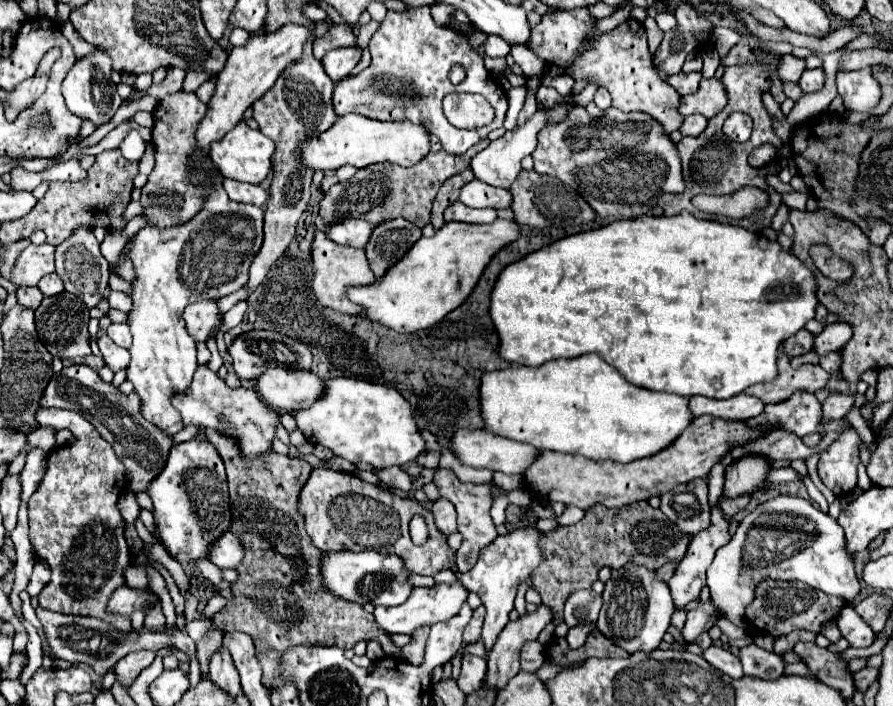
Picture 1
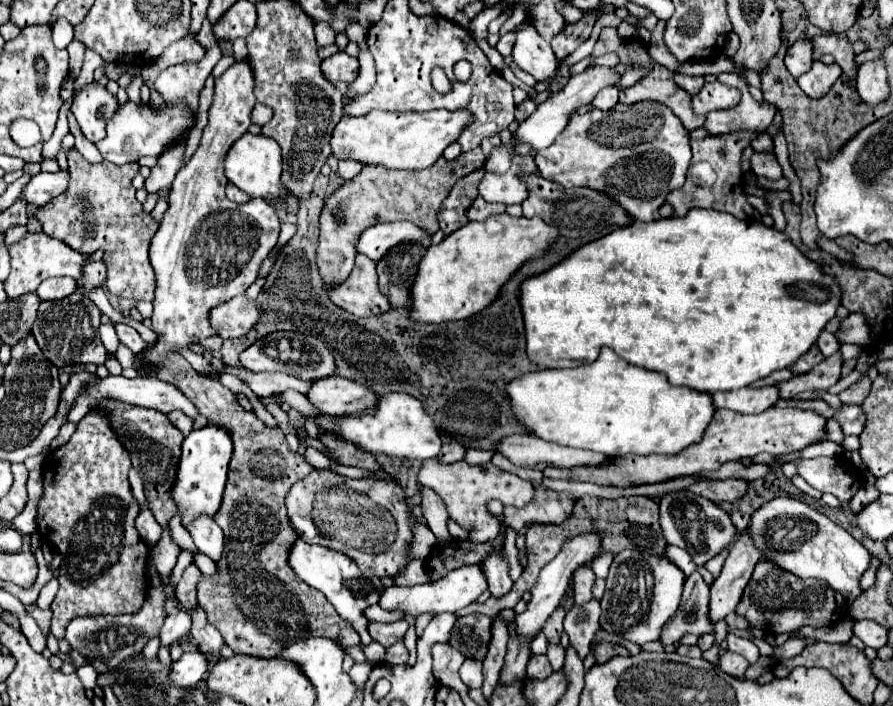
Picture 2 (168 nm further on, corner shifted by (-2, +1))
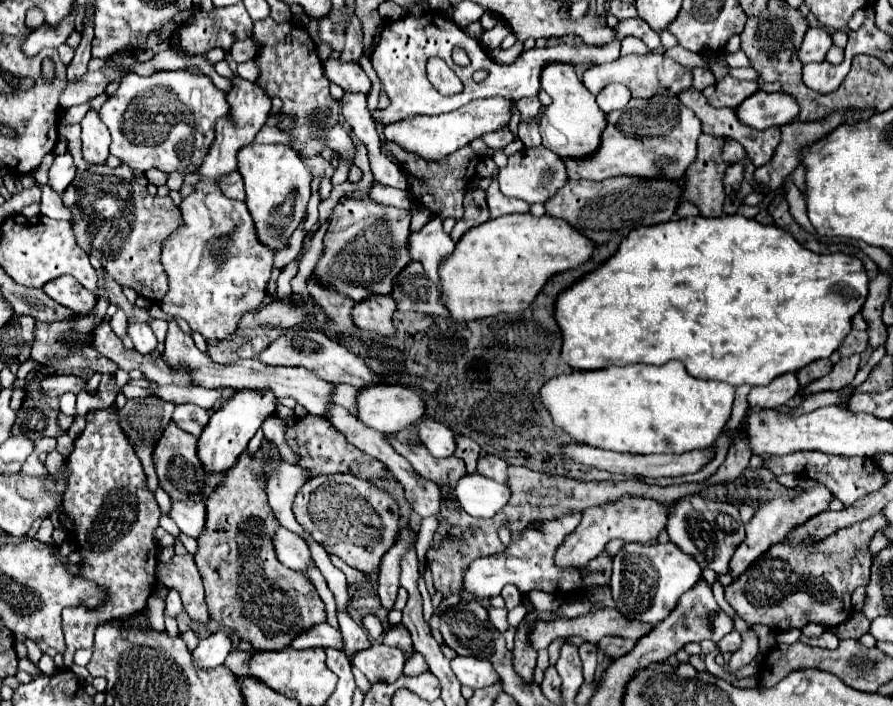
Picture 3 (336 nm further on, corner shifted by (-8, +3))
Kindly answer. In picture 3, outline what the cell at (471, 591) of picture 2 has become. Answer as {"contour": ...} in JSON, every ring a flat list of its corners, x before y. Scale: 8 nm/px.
{"contour":[[578,511,568,513,560,519,554,521,546,521,542,523,538,529,528,529,524,531,510,547,506,547,504,553,498,555,490,555,490,557,480,557,476,561,472,561,468,565,468,569,464,571,464,593,472,595,474,599,482,601,482,599,490,599,500,595,502,587,512,583,520,589,520,593,528,593,532,589,540,589,546,593,558,593,558,595,572,595,576,589,586,589,592,585,606,585,610,583,610,573,612,573,612,557,602,553,598,555,598,559,592,559,586,567,586,573,582,571,560,571,554,565,554,553,558,549,558,545,564,541,564,537,568,533,572,533,578,523,580,523,582,515]]}

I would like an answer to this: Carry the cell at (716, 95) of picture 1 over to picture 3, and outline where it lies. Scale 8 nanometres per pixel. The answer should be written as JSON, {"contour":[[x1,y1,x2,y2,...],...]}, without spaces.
{"contour":[[724,77,716,83,716,93,708,99,708,103,712,107,730,107,736,109,746,97,750,97,752,93,756,93,760,87,758,83,752,81,738,81,734,77]]}

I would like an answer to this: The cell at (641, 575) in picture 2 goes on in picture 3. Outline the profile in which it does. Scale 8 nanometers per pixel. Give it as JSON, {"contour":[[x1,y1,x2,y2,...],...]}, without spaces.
{"contour":[[626,543,614,557,612,569,612,599,620,615,626,619,636,617,636,621,654,627,678,605,682,593,686,593,700,579,700,565,686,553,682,553,674,543]]}

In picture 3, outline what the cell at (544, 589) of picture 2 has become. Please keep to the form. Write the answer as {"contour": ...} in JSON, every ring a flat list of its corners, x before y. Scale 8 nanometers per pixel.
{"contour":[[626,497,626,499,618,499,616,503,584,509,580,525,564,539,562,547,556,551,554,561,562,571,582,569,586,567,586,563,590,563,590,559,596,559,604,551,604,545,610,539,642,541,642,543,654,541,658,533,666,527,666,515,668,515,666,505,660,505,652,499,634,499,634,497]]}

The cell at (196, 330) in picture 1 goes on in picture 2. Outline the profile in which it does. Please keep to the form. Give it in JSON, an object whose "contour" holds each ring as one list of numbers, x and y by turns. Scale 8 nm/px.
{"contour":[[238,295,212,311,212,325,222,339,246,335,260,319,260,307,254,299]]}

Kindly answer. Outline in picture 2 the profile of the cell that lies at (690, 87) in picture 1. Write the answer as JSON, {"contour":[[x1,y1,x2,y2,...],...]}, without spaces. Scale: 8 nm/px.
{"contour":[[676,73,676,75,674,75,674,81,676,81,682,89,686,89,688,93,692,93,692,95,698,95,700,89,704,87,704,79,702,79,702,77,688,77,688,75]]}

